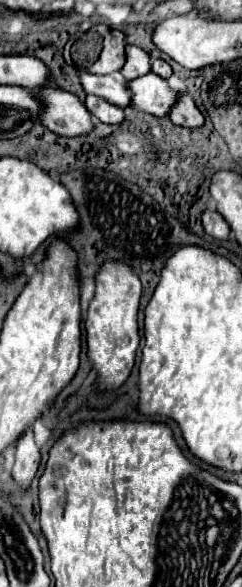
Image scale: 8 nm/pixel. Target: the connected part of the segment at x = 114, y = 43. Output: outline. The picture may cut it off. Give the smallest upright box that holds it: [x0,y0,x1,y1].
[85,25,125,75]

